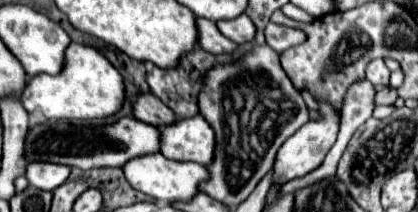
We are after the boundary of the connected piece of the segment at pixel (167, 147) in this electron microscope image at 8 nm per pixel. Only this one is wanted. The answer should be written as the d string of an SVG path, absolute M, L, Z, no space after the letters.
M203 116L179 118L173 124L159 126L161 154L171 160L191 160L209 166L213 160L215 134Z

